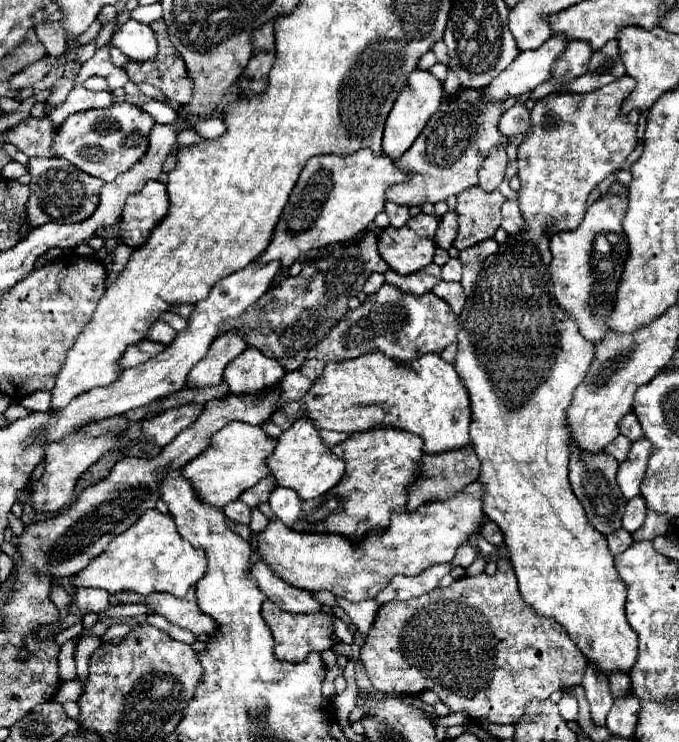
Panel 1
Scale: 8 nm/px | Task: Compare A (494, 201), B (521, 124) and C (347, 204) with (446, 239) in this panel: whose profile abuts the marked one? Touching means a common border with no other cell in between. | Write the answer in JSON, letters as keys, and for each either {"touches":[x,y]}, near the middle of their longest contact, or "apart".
{"A":{"touches":[458,226]},"B":"apart","C":"apart"}

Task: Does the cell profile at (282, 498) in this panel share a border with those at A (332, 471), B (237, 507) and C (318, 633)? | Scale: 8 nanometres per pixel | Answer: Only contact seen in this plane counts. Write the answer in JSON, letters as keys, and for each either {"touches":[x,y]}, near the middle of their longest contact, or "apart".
{"A":{"touches":[292,490]},"B":"apart","C":"apart"}

